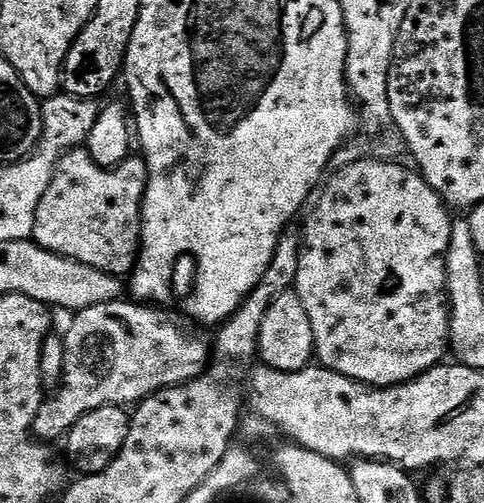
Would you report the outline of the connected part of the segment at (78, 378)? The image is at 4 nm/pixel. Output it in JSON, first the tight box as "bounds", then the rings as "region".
{"bounds":[32,299,212,443],"region":[[[119,299],[116,301],[109,301],[108,303],[100,303],[93,305],[87,309],[79,309],[73,314],[74,322],[67,327],[64,332],[64,340],[66,343],[66,354],[64,355],[64,375],[62,376],[62,383],[58,386],[54,397],[45,402],[43,409],[38,412],[34,420],[34,428],[32,430],[33,436],[43,443],[54,443],[54,440],[65,438],[66,434],[70,432],[72,427],[76,427],[76,423],[80,423],[80,419],[84,419],[84,415],[88,415],[92,411],[96,411],[100,407],[108,407],[109,405],[121,405],[123,407],[137,406],[138,402],[145,397],[150,397],[154,393],[159,393],[161,389],[169,389],[171,385],[185,385],[187,381],[194,381],[197,377],[202,376],[204,370],[207,368],[208,362],[212,357],[212,349],[209,344],[202,342],[200,338],[194,333],[189,333],[186,329],[181,329],[172,318],[166,313],[161,313],[161,308],[147,307],[142,303],[135,303],[130,299]]]}

